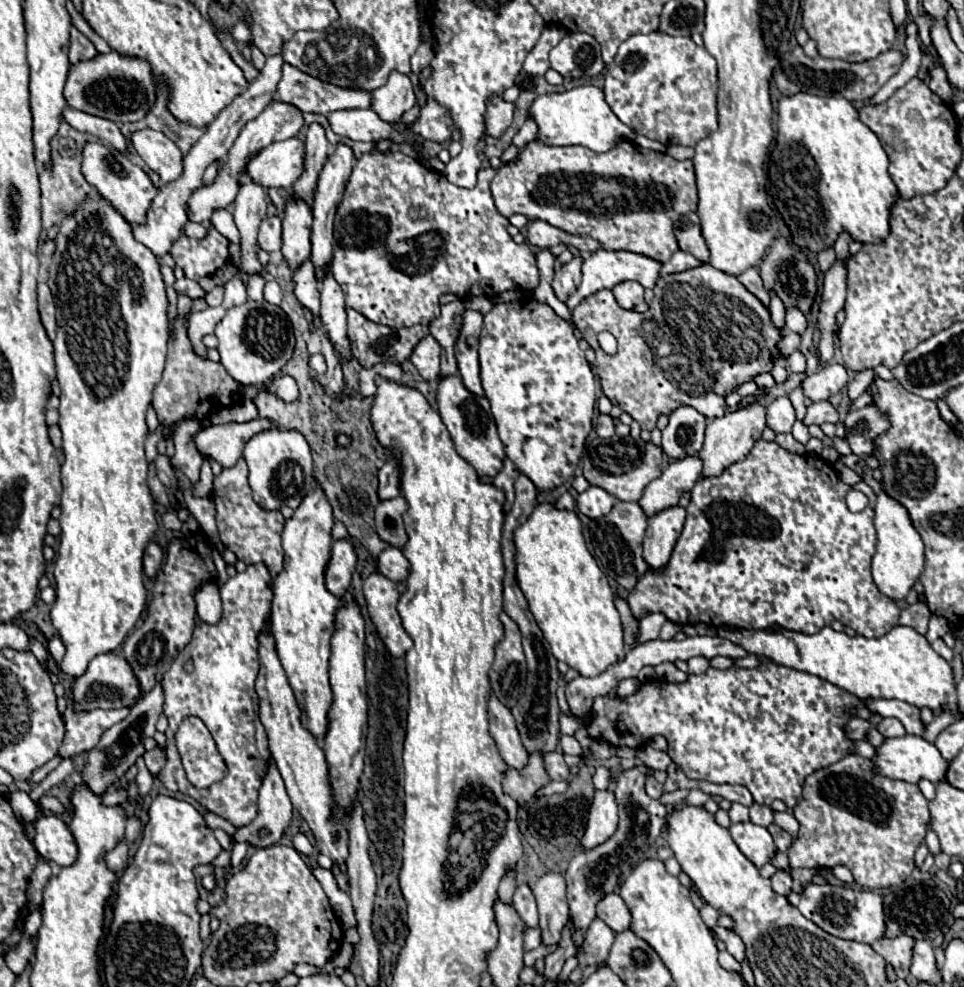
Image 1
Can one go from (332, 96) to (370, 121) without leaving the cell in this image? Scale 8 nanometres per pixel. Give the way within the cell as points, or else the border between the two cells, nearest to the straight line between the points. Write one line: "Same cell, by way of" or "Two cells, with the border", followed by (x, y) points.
Two cells, with the border (327, 116), (329, 113), (333, 113), (333, 111), (356, 108), (372, 108)

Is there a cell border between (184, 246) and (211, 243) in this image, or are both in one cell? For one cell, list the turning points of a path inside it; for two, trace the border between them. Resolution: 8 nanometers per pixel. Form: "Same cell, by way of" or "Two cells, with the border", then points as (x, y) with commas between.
Same cell, by way of (209, 255)

